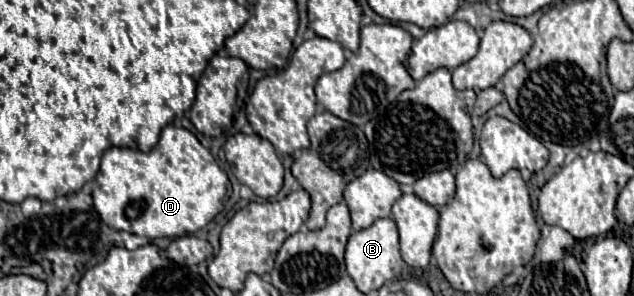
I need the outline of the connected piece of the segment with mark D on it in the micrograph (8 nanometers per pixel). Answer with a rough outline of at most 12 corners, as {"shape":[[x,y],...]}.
{"shape":[[167,125],[109,147],[93,203],[113,229],[173,239],[225,207],[225,171]]}

